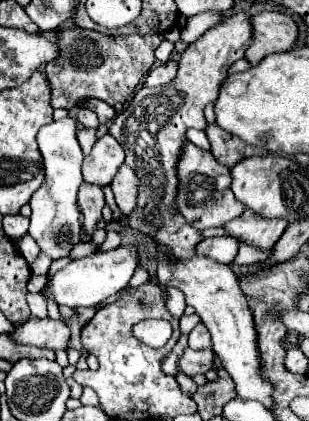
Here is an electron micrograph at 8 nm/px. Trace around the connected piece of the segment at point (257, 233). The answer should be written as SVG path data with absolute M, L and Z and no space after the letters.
M246 210L242 216L228 222L224 228L230 236L242 238L246 244L272 248L288 226L288 218L260 218L256 212Z

